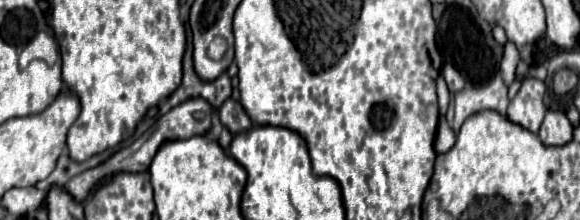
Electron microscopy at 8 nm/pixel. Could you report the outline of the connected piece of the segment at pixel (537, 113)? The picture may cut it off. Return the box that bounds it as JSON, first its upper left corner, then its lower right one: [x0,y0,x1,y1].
[508,78,546,132]

